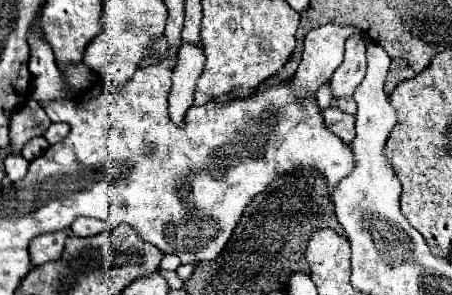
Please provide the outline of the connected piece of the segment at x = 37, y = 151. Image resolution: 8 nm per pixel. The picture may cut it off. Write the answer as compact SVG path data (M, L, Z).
M35 137L35 139L31 139L31 141L23 147L21 155L23 155L25 159L33 161L33 159L35 159L35 157L39 157L47 147L49 147L49 143L45 143L45 139L43 139L43 137Z

